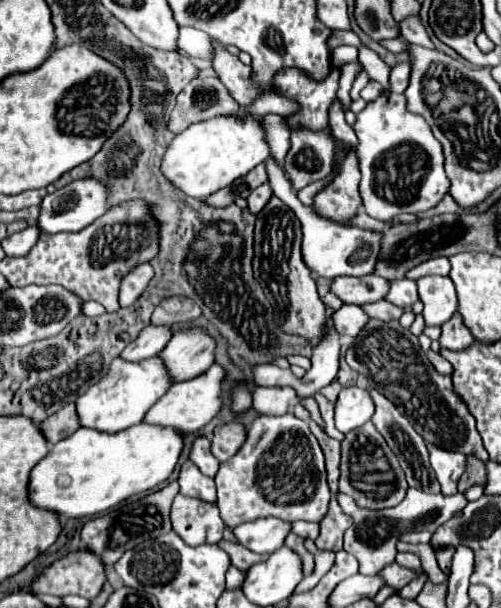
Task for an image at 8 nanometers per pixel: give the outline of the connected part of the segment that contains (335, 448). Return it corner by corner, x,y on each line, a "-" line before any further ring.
313,420
309,422
311,432
317,436
321,450
325,454
325,464
327,464
327,482
333,494
337,492
337,478
339,478
339,460
341,460
341,444
333,438
329,438
323,428
319,424
315,424

